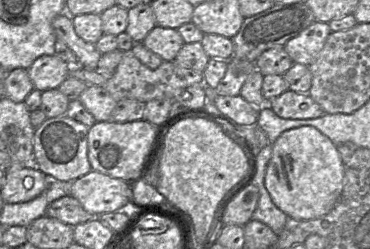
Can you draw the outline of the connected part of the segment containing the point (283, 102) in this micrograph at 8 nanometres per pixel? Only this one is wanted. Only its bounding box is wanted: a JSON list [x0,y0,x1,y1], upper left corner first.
[267,90,325,119]

